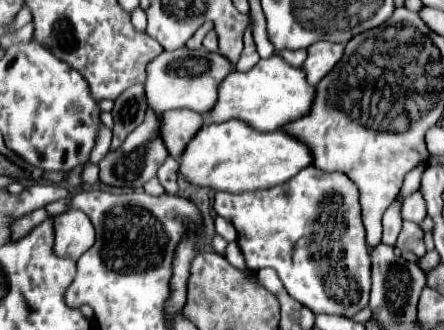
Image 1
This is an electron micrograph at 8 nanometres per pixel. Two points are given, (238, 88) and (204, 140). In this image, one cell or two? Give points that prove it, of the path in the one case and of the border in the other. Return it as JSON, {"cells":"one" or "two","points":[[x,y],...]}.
{"cells":"two","points":[[204,124],[222,123],[238,119],[258,132],[276,132],[276,130],[280,130]]}

